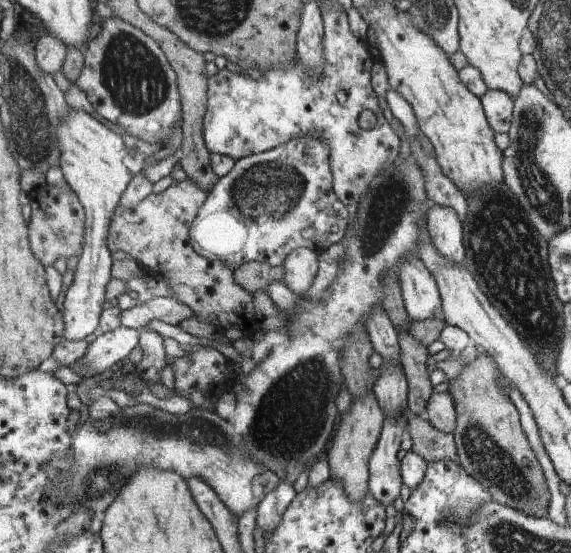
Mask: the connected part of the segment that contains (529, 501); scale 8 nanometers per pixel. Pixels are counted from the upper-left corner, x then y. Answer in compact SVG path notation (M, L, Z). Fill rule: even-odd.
M479 348L481 352L474 361L464 364L459 376L448 380L449 387L447 390L452 394L455 401L457 411L457 430L454 432L456 443L458 446L457 460L461 466L477 481L481 482L485 488L488 488L493 498L502 505L507 505L528 515L534 517L545 517L547 506L549 506L549 488L547 488L547 480L545 480L545 472L523 432L521 426L521 416L517 406L513 404L513 400L509 398L503 390L503 386L499 384L500 380L505 380L499 365L492 354L487 350Z

